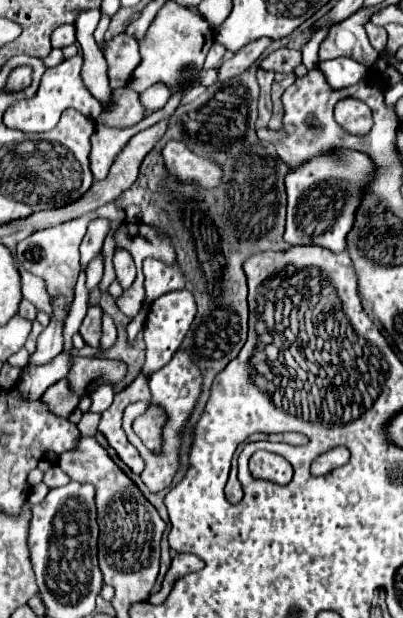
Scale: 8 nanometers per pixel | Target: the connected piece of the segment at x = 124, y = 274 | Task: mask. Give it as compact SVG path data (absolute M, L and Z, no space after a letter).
M116 249L114 269L116 269L116 277L122 287L128 287L136 277L136 267L134 267L132 255L126 249Z

